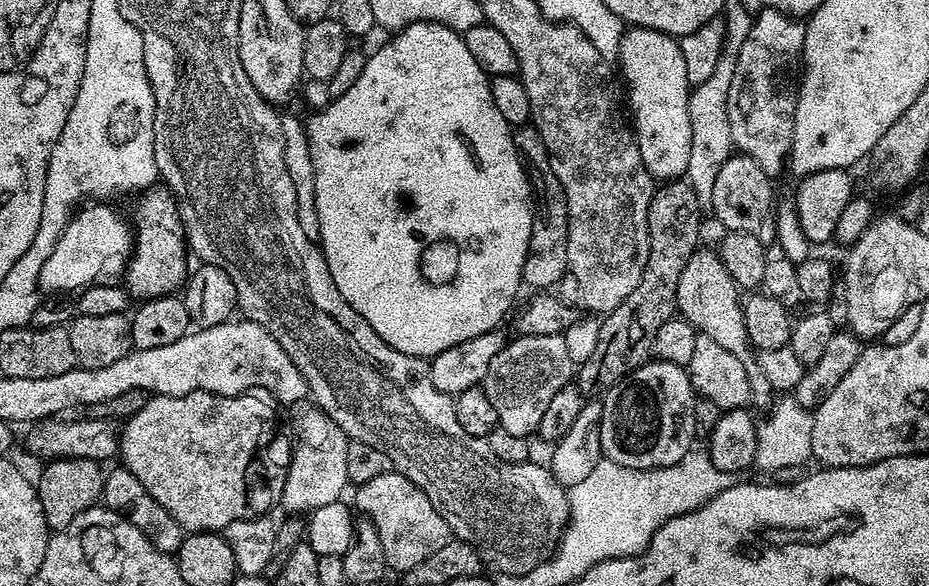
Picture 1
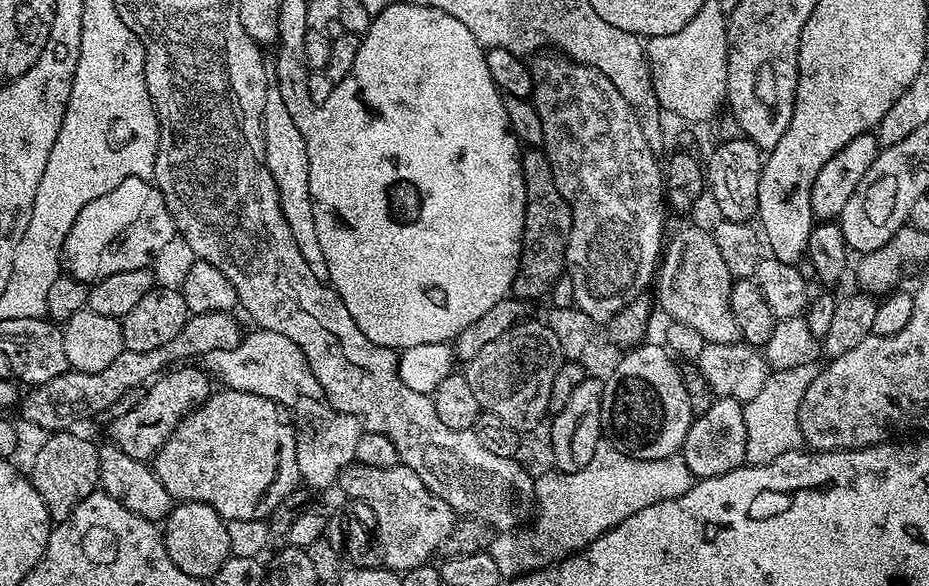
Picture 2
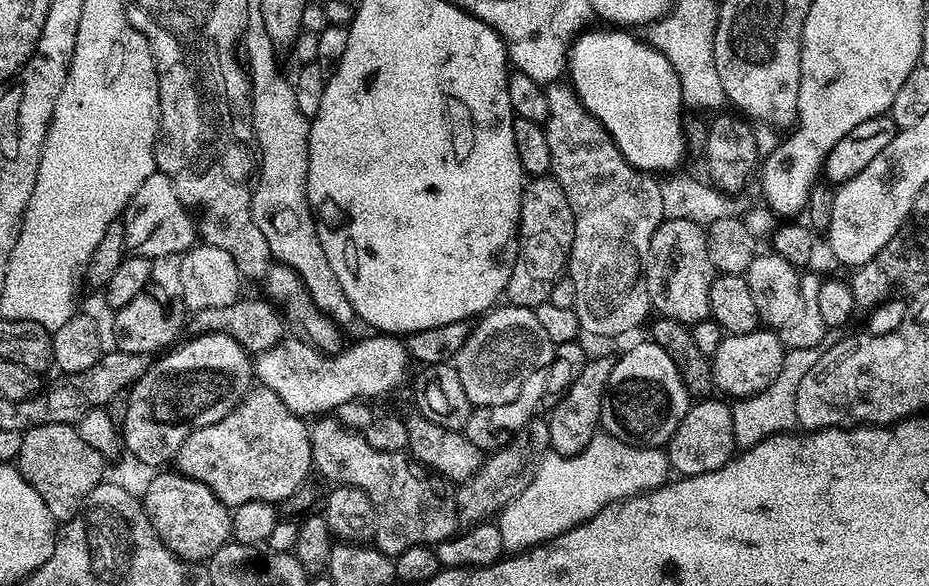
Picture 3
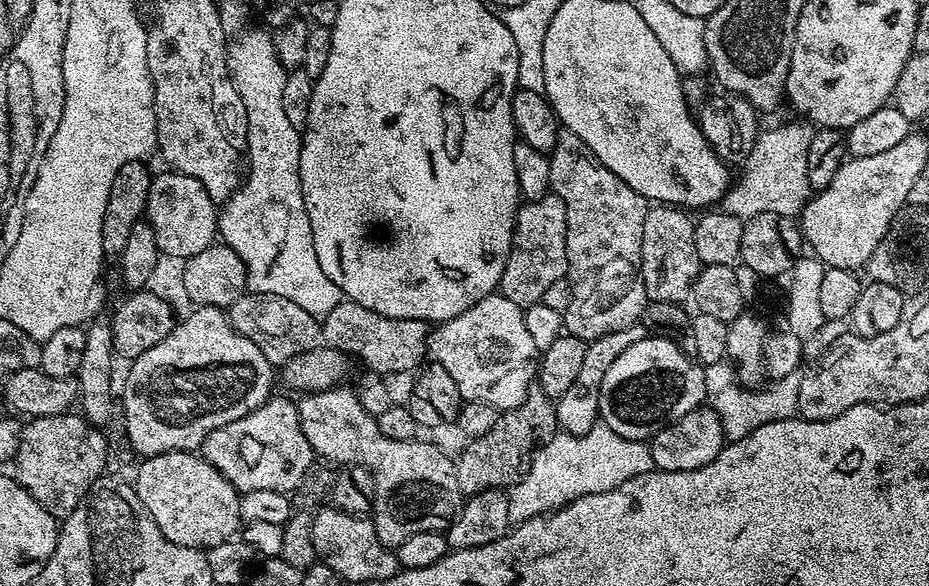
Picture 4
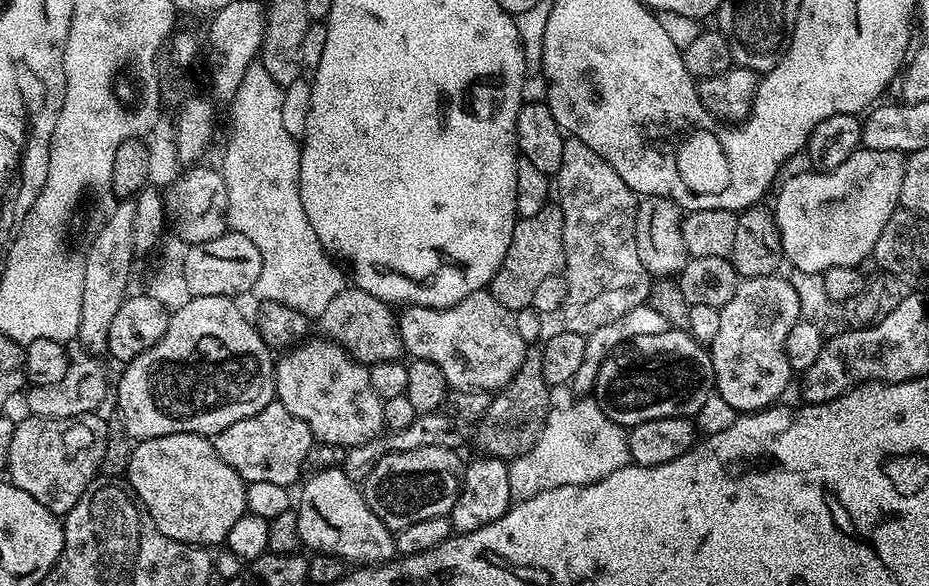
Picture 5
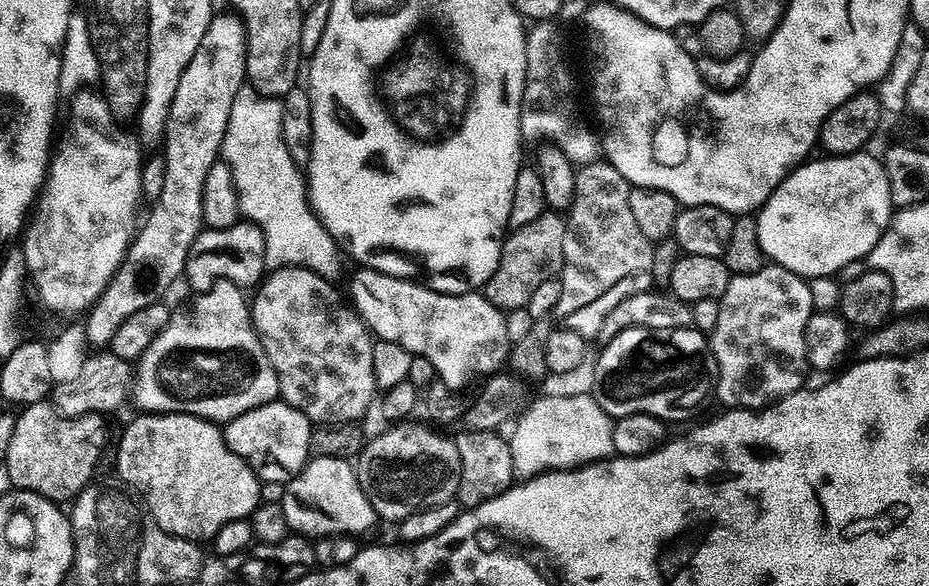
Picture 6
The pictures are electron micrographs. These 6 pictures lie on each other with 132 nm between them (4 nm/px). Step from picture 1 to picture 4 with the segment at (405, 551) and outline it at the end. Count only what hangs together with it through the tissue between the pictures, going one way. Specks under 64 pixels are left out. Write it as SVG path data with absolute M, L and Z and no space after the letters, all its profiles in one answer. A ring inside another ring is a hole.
M344 387L299 397L302 434L306 434L313 453L332 466L365 468L372 472L370 519L386 547L394 550L406 538L426 530L444 532L462 503L453 457L427 440L395 440L373 430L374 416L360 407L355 391L352 393Z

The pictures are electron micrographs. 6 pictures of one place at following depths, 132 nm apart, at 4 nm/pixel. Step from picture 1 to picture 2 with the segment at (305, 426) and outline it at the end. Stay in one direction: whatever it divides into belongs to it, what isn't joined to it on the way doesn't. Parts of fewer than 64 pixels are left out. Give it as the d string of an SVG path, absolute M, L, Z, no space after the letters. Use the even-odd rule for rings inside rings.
M302 398L294 406L297 440L297 464L300 480L313 490L328 488L337 483L342 470L356 459L354 449L362 431L360 419L342 414L323 399Z

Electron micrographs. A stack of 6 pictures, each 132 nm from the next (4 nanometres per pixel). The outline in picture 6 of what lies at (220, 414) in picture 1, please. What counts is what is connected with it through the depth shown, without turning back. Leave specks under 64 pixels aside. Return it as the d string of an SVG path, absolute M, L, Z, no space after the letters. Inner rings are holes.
M277 398L254 410L246 410L246 414L238 414L238 418L223 425L222 431L230 448L255 470L261 481L285 485L304 469L310 459L313 427L306 414Z

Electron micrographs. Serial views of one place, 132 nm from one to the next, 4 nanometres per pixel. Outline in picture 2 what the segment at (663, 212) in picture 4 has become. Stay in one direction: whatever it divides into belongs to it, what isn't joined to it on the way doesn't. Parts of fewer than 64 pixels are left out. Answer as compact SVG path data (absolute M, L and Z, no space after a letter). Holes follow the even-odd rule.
M690 226L669 237L656 275L658 302L667 319L696 329L705 343L737 343L740 330L730 310L733 283L734 278L714 243L711 231Z

